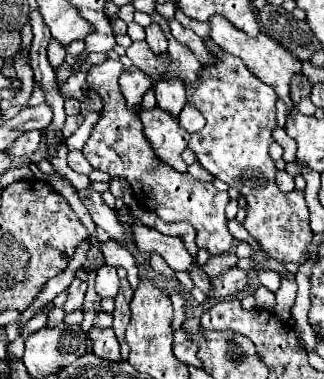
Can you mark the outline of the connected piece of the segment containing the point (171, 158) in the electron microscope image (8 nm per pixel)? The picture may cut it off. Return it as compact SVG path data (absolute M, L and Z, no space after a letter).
M155 106L151 110L141 110L139 112L145 136L151 142L155 154L167 162L169 166L177 168L179 172L187 170L187 164L183 162L181 154L187 148L189 142L189 132L181 128L179 120L165 112L163 108Z

